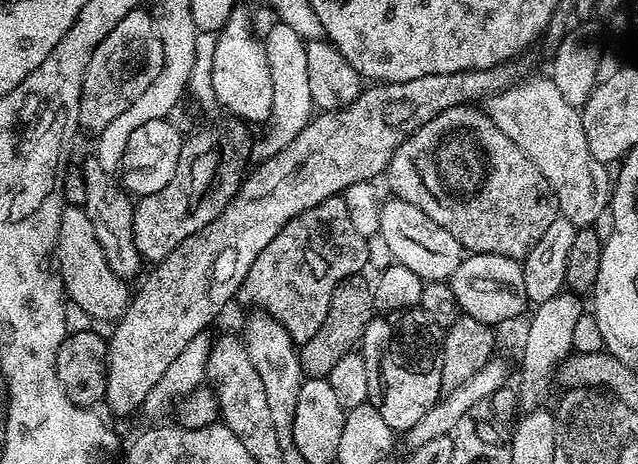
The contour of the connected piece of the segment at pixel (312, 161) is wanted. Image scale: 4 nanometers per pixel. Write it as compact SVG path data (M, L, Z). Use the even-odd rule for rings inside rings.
M507 62L484 70L452 74L424 74L424 78L412 78L399 84L378 82L367 87L348 108L315 115L280 154L259 163L254 168L255 172L243 179L217 218L208 222L204 230L192 234L192 238L184 238L184 242L180 242L172 254L151 267L154 269L147 274L138 292L136 288L126 313L113 325L114 333L108 336L105 407L110 407L118 416L130 416L141 409L148 392L163 377L164 370L183 353L184 346L201 332L207 331L211 327L209 324L229 306L230 300L232 304L260 250L264 250L264 246L268 246L268 242L280 234L287 222L307 212L312 206L345 193L346 188L356 182L373 181L374 176L381 177L402 141L424 126L424 122L432 122L432 118L444 114L444 110L485 101L519 83L527 72L525 66L518 63L522 62Z

